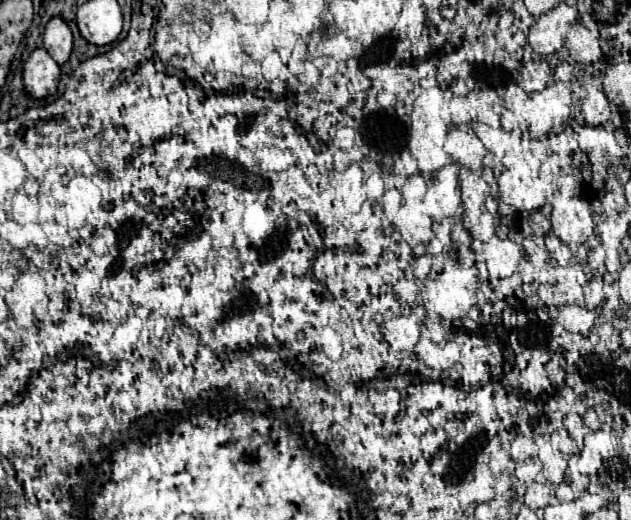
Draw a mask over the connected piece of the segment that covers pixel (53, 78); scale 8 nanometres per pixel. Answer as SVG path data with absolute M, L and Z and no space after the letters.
M37 48L31 52L23 66L23 84L31 98L45 100L57 92L61 68L47 54L45 48Z

